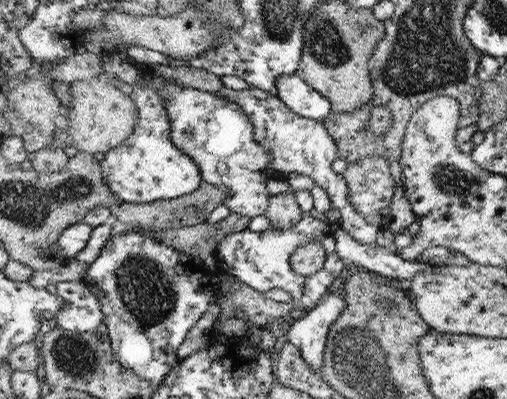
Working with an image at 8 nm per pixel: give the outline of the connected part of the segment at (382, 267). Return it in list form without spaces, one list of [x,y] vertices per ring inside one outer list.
[[[341,225],[334,230],[339,256],[348,265],[365,267],[388,278],[410,280],[419,271],[431,269],[431,263],[424,261],[404,261],[396,253],[385,247],[371,247],[358,243]]]

